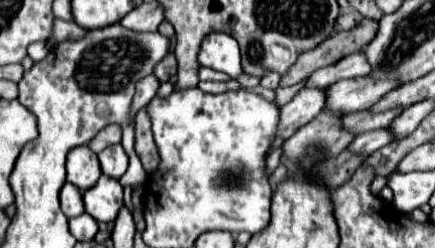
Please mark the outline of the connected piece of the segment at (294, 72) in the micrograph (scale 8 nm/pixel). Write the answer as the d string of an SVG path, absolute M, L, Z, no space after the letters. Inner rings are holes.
M363 19L355 29L339 31L333 37L325 39L319 47L301 53L297 63L289 69L289 73L281 77L281 87L295 85L301 79L309 77L313 71L317 71L321 67L327 67L327 65L333 65L349 53L365 49L367 43L371 43L371 39L375 37L377 27L379 27L377 21Z

